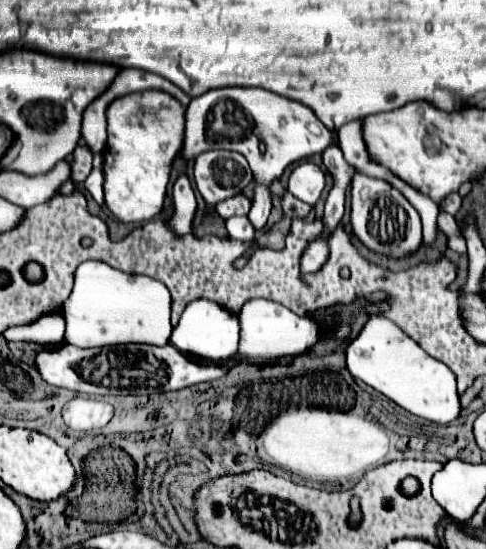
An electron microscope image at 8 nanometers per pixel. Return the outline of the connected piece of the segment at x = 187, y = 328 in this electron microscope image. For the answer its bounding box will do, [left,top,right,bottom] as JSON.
[170,299,240,361]

